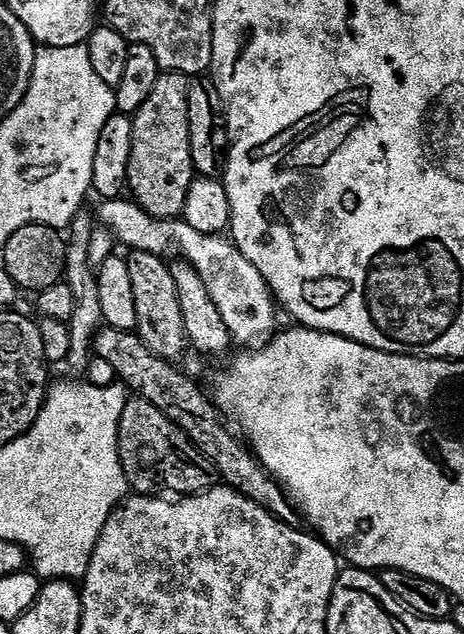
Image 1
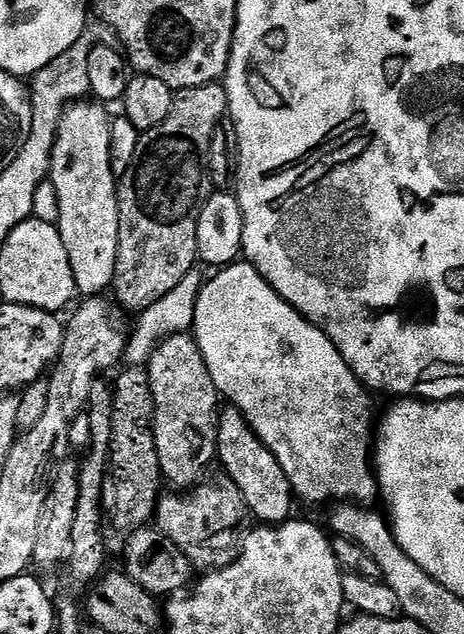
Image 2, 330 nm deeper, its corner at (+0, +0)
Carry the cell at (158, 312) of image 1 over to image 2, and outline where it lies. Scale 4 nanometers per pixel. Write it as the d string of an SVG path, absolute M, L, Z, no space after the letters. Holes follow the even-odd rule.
M179 332L160 341L148 359L146 371L154 398L152 429L160 475L176 487L173 489L191 490L201 483L203 472L216 460L216 425L222 397L206 370L195 336L188 332Z

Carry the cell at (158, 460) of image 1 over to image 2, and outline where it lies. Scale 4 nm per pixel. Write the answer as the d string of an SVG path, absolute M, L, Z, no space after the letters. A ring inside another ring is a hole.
M217 474L213 480L205 479L191 490L181 491L176 496L161 495L156 503L155 527L159 528L178 550L188 555L193 565L200 570L224 568L236 559L242 543L240 527L250 513L242 498L242 490L234 486L229 476Z

